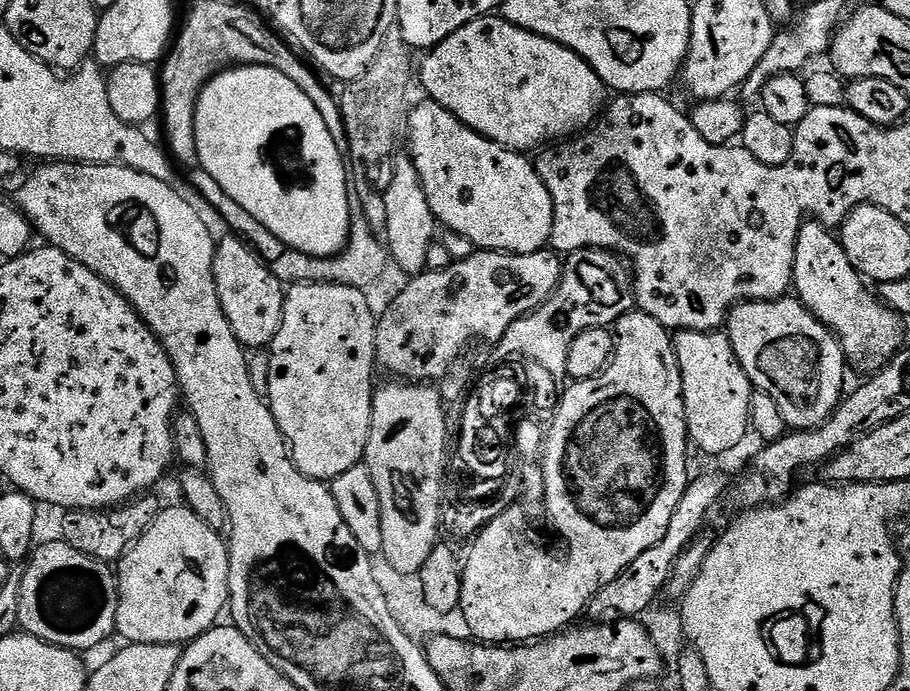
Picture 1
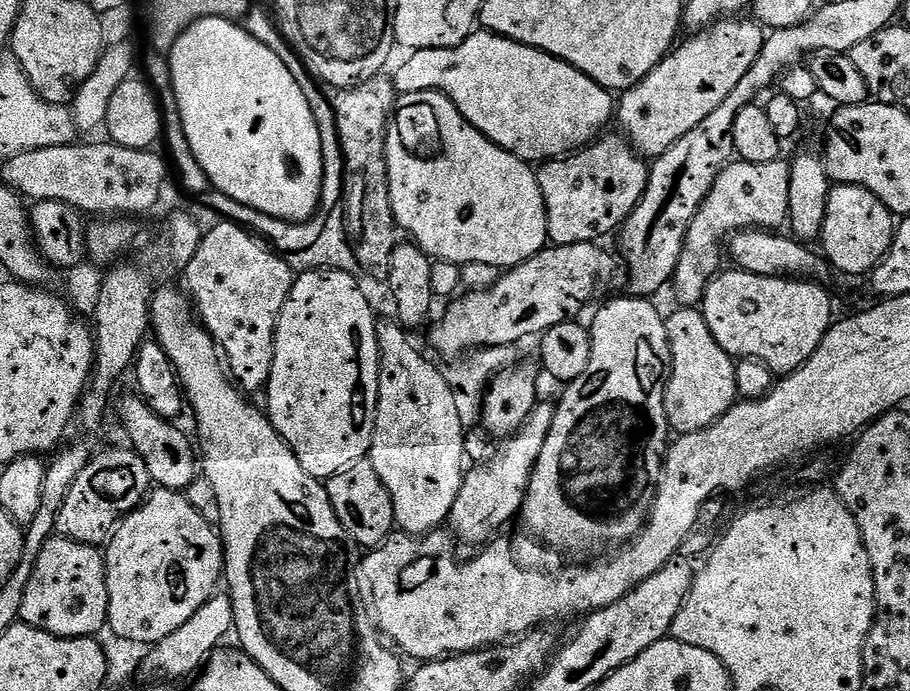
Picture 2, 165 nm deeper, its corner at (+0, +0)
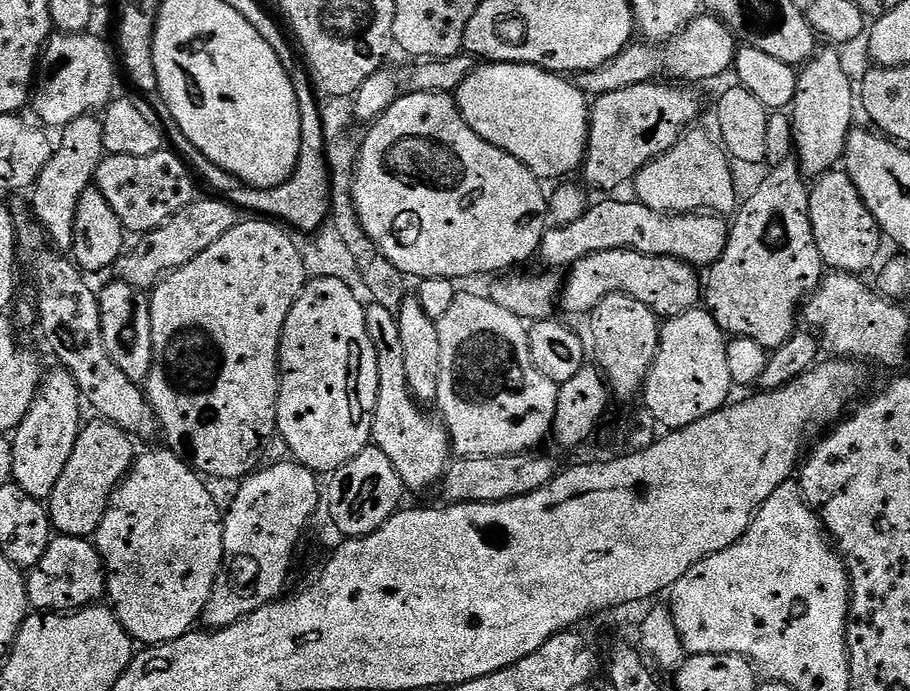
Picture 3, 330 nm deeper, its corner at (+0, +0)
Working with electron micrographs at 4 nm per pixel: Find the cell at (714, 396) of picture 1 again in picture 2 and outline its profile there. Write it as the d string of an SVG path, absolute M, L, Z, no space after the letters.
M680 306L677 312L667 313L664 325L668 331L672 372L664 395L666 418L673 433L683 434L706 430L722 414L726 414L737 403L736 364L733 357L718 346L710 326L706 326L703 311L696 306Z

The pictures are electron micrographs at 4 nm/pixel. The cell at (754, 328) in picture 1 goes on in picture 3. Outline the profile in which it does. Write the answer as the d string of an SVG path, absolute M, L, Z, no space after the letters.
M791 159L769 167L767 170L769 171L768 177L745 200L743 197L742 203L737 207L734 215L731 217L728 230L728 245L726 246L726 250L722 250L720 257L707 269L706 279L702 284L702 300L708 312L714 318L714 322L718 322L720 329L729 337L735 338L741 336L742 338L750 338L754 342L758 342L758 346L771 350L782 346L782 342L786 342L798 331L798 317L801 315L802 305L815 292L821 280L824 279L826 265L822 254L818 254L818 242L814 242L814 226L810 226L810 202L808 201L810 184L804 173L801 172L799 163L795 159Z

